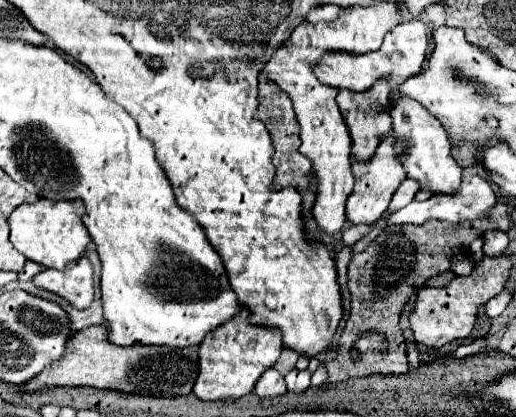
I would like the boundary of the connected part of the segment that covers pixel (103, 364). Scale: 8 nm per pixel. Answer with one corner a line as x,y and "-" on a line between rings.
102,325
88,327
84,331
72,333
72,339
68,339
68,347
64,349
62,359
52,363
52,367
46,367
40,375
32,377
32,381
22,383
18,387
20,393
36,393
46,387
96,387
96,389
112,389
122,393
134,393
134,395
152,395
152,397
176,397
176,395
188,395
194,387
198,375
198,345
174,349
174,347
116,347
108,343
108,331

